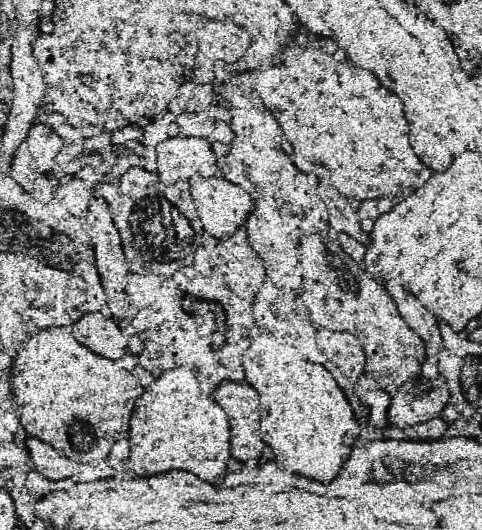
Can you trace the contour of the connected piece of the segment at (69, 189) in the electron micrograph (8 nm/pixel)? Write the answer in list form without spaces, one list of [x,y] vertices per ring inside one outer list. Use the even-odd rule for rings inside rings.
[[[80,167],[76,173],[60,179],[56,187],[56,201],[70,215],[84,217],[94,183],[96,183],[96,173],[90,167]]]

